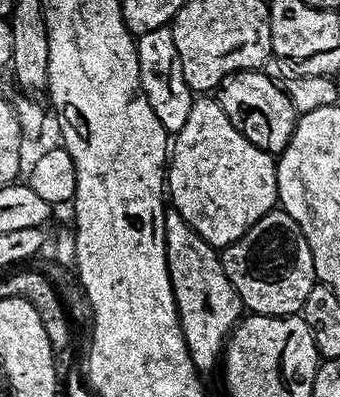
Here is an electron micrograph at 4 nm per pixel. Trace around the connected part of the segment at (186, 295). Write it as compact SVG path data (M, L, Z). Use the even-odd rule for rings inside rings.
M173 208L166 211L166 263L186 347L194 367L206 372L223 361L228 339L244 317L242 301L224 272L219 251L209 246Z

